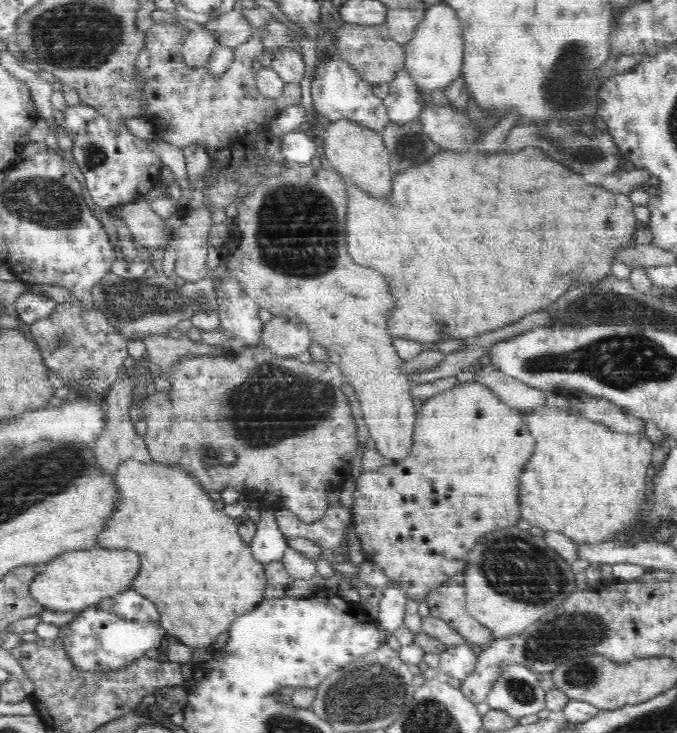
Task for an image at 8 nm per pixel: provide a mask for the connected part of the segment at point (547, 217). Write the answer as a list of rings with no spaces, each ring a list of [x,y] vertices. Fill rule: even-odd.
[[[534,148],[519,150],[516,152],[516,156],[508,158],[508,164],[506,164],[506,158],[504,158],[504,162],[500,162],[500,154],[475,151],[458,153],[440,150],[419,166],[420,168],[407,168],[406,171],[395,172],[392,182],[394,194],[392,194],[390,202],[378,202],[374,198],[370,200],[368,194],[362,189],[353,184],[348,186],[348,224],[346,224],[348,252],[352,252],[352,256],[356,256],[356,260],[360,260],[360,264],[368,264],[368,268],[378,270],[392,288],[392,296],[396,298],[396,308],[394,308],[396,312],[391,312],[387,329],[394,338],[415,340],[427,345],[450,338],[470,340],[487,331],[510,325],[512,322],[524,318],[530,312],[550,306],[554,300],[558,300],[568,290],[568,286],[576,284],[578,280],[580,280],[578,284],[590,284],[596,283],[600,279],[606,279],[611,274],[610,265],[616,261],[615,252],[620,249],[620,246],[628,244],[632,238],[632,232],[637,230],[634,216],[635,204],[628,195],[612,193],[611,190],[604,189],[599,185],[586,184],[580,174],[572,172],[571,169],[568,170],[564,164],[550,160],[540,150],[534,150]],[[500,168],[508,170],[510,174],[500,178]]]

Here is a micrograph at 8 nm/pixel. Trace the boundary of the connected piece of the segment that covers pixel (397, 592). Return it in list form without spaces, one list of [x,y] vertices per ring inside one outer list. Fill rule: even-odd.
[[[389,582],[382,594],[384,596],[380,600],[379,609],[374,617],[380,629],[393,634],[396,629],[403,626],[406,604],[409,599],[393,582]]]

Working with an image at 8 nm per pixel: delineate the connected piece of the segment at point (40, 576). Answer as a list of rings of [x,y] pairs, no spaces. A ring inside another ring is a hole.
[[[98,544],[92,549],[77,549],[60,554],[56,559],[43,564],[29,588],[32,599],[45,609],[83,611],[99,604],[103,599],[131,589],[134,576],[140,572],[140,555],[126,549],[104,549]]]

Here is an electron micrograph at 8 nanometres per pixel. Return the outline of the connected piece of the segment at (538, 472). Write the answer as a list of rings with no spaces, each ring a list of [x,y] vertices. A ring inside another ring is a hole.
[[[546,404],[537,406],[529,411],[522,412],[524,424],[532,436],[536,438],[536,452],[532,454],[532,460],[528,462],[528,468],[524,468],[524,476],[520,476],[520,514],[521,518],[528,521],[530,525],[537,526],[544,532],[558,532],[570,538],[576,544],[602,544],[613,542],[616,536],[628,531],[631,526],[639,522],[639,516],[644,510],[646,499],[646,470],[652,462],[654,450],[653,442],[644,433],[626,434],[609,429],[603,424],[584,418],[580,413],[569,412],[568,409],[550,407]]]

